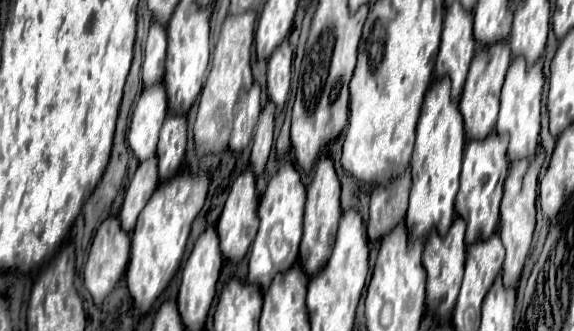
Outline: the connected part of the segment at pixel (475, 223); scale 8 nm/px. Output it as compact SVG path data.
M491 132L483 140L469 140L463 150L461 186L455 198L457 214L467 222L465 242L471 244L477 238L489 238L499 224L500 204L503 196L503 180L507 176L507 138Z

